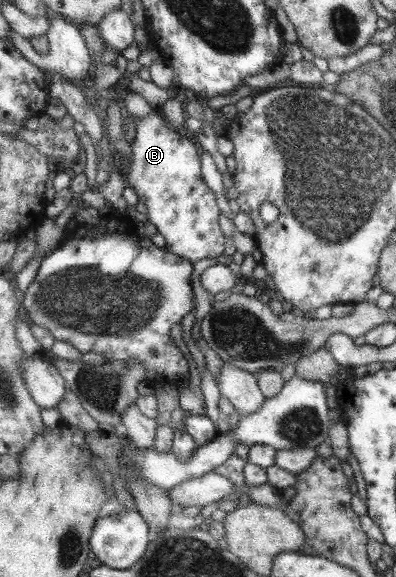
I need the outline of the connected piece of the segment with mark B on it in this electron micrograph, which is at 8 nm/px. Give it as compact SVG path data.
M152 109L144 118L133 116L135 133L132 154L127 170L123 172L126 186L133 189L139 202L145 204L147 220L165 240L164 249L177 256L197 262L201 258L215 258L223 252L223 234L219 230L217 218L219 210L215 206L213 193L199 176L199 154L187 137L179 136L166 127L159 109Z

